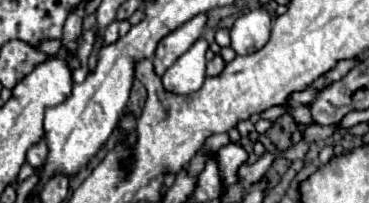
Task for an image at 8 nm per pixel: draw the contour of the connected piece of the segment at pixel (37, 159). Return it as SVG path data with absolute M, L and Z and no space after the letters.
M44 138L40 140L40 142L36 142L30 150L28 150L28 162L34 166L34 168L40 168L42 164L44 164L44 160L46 160L46 154L48 154L48 148L46 148L46 142L44 142Z

